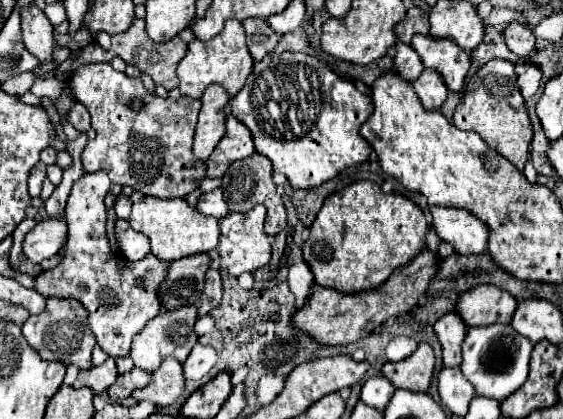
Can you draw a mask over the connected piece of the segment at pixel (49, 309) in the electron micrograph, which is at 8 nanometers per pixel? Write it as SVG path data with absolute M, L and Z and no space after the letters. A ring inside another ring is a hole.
M48 297L46 309L38 315L30 315L28 321L22 325L22 335L30 347L34 347L42 359L46 361L60 361L64 365L72 363L80 369L92 367L92 349L96 345L96 337L88 325L88 311L76 299L58 299Z

